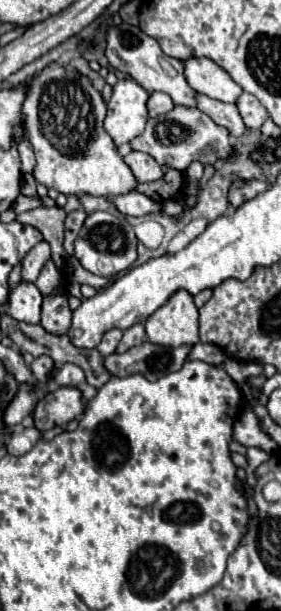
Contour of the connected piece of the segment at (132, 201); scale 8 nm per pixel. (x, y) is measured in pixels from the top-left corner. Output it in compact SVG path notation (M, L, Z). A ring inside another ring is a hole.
M137 191L117 195L117 197L113 197L113 203L123 215L141 217L141 215L149 215L149 213L161 213L161 203L155 203Z

